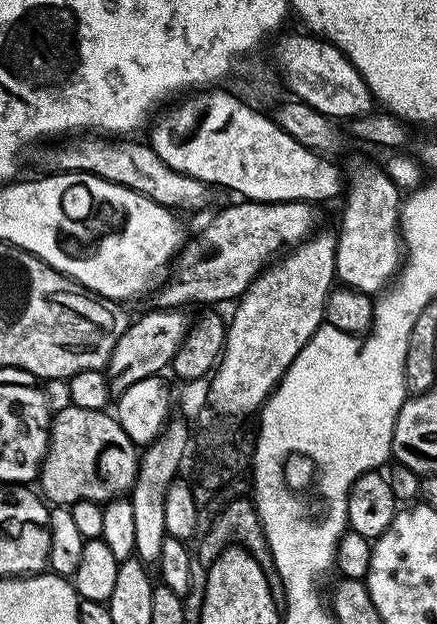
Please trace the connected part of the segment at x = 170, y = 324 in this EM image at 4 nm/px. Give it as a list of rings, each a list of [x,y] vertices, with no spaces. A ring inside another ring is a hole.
[[[152,310],[141,316],[129,329],[122,331],[117,337],[117,344],[109,356],[107,375],[110,393],[120,394],[127,386],[141,381],[142,378],[164,373],[172,365],[181,345],[185,343],[191,332],[189,320],[181,310]]]

